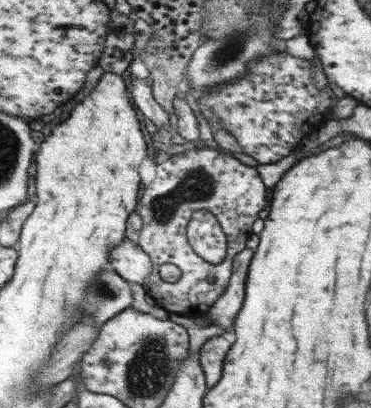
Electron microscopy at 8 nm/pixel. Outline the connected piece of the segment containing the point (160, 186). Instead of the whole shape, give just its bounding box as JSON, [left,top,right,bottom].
[138,147,267,317]

